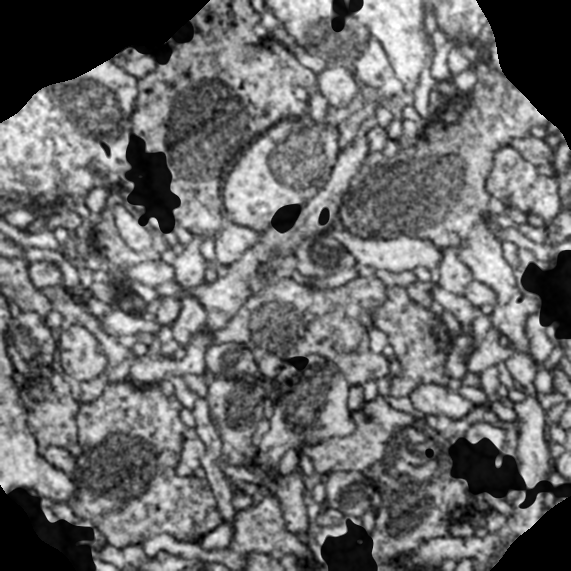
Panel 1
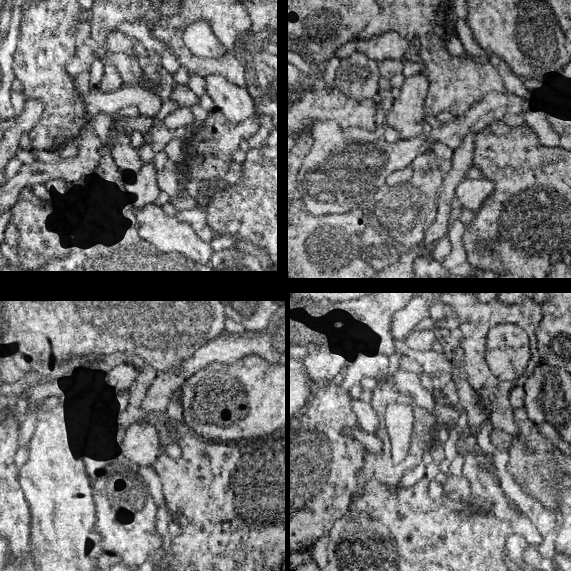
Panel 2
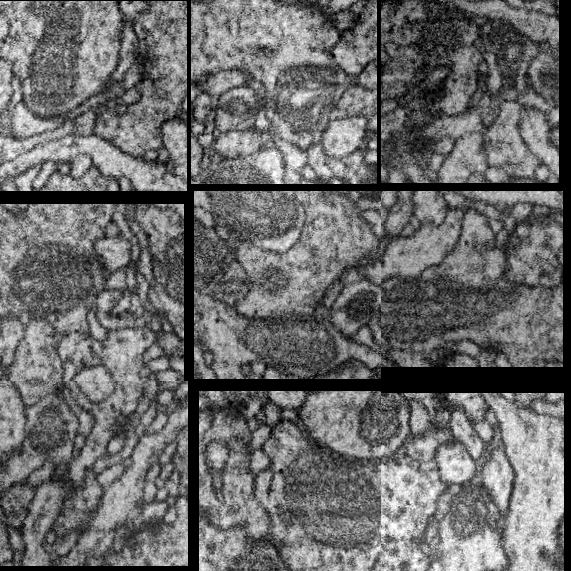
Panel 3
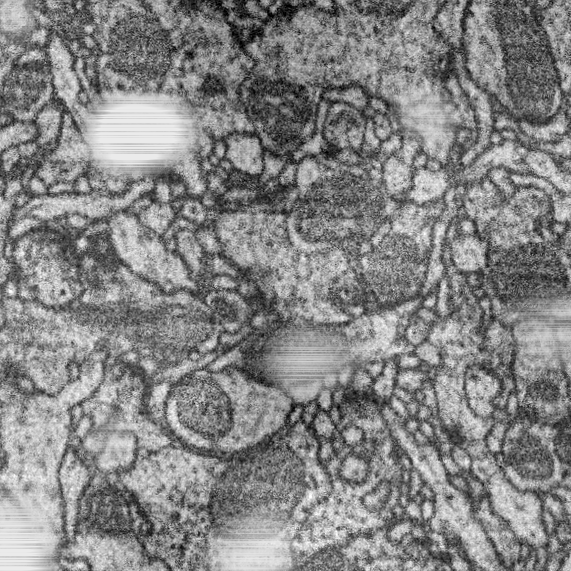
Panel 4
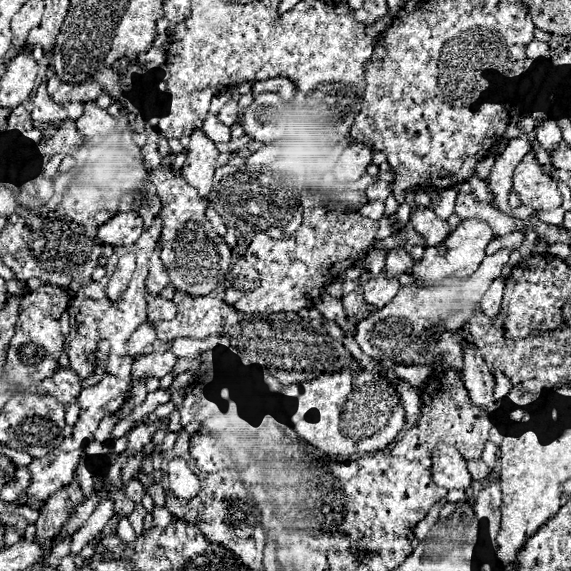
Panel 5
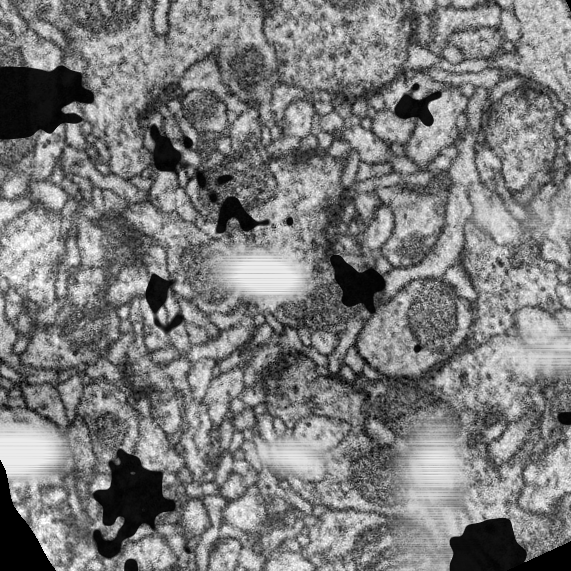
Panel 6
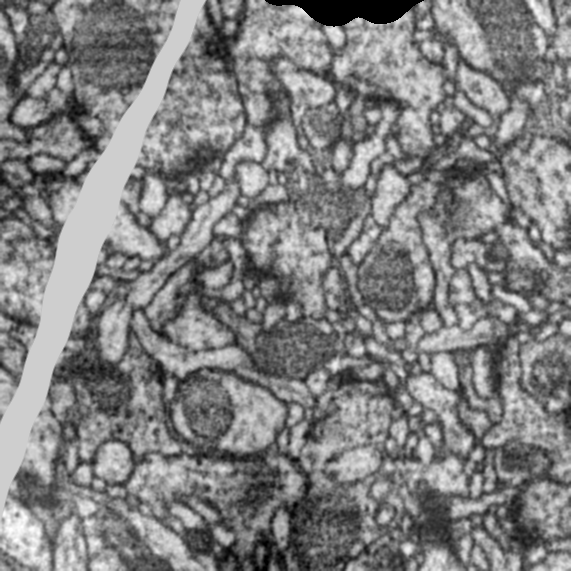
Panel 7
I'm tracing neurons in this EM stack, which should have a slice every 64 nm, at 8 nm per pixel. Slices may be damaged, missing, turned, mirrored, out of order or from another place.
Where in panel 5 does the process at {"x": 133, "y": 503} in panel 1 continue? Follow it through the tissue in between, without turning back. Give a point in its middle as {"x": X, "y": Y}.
{"x": 60, "y": 247}

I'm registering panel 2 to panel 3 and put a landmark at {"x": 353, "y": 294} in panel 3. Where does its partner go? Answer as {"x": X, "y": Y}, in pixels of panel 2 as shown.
{"x": 237, "y": 256}

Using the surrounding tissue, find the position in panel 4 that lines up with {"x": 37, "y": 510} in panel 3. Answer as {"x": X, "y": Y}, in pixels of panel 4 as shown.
{"x": 539, "y": 527}

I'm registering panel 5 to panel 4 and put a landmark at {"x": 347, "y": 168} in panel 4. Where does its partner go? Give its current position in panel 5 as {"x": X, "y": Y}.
{"x": 253, "y": 157}

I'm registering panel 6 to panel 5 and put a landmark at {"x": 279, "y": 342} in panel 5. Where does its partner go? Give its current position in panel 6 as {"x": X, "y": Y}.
{"x": 323, "y": 301}

